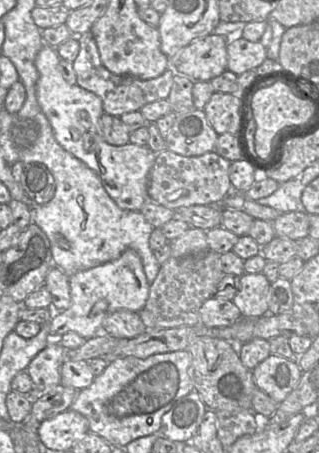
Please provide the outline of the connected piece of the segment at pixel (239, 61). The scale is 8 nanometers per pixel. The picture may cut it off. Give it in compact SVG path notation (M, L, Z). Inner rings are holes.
M232 39L226 46L227 70L239 76L242 73L255 70L266 57L267 48L260 41L251 42L246 39Z

